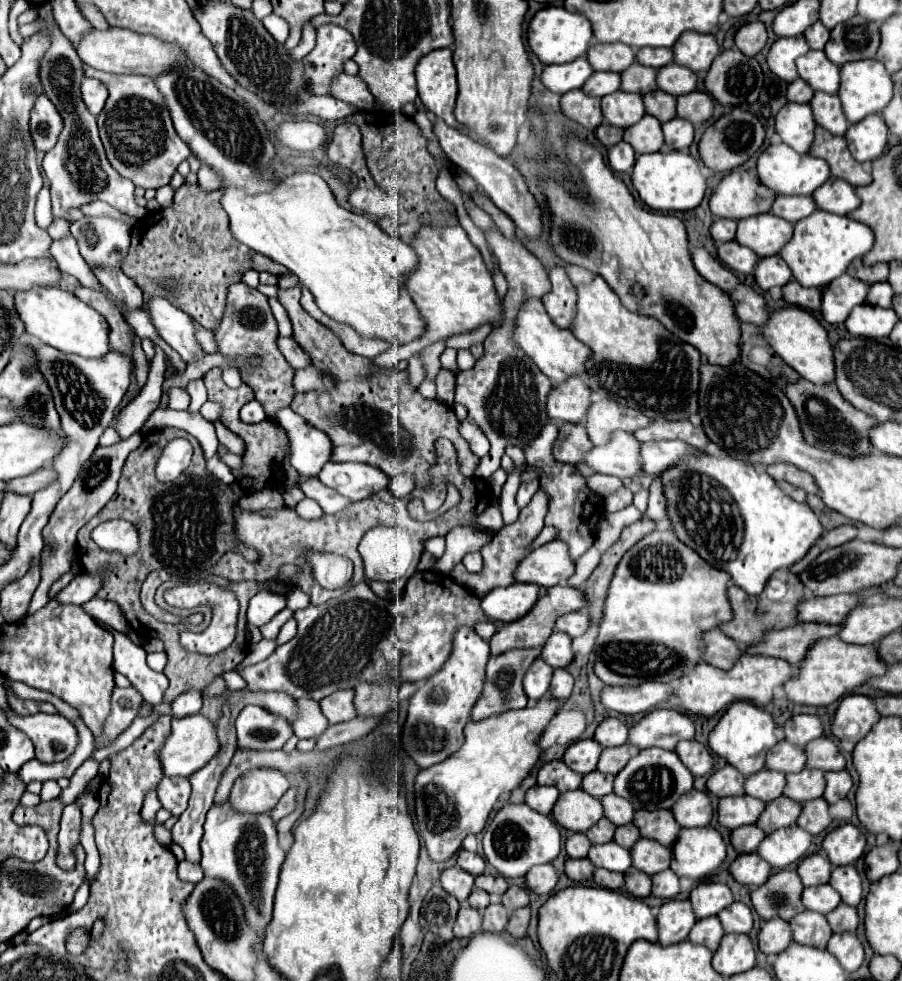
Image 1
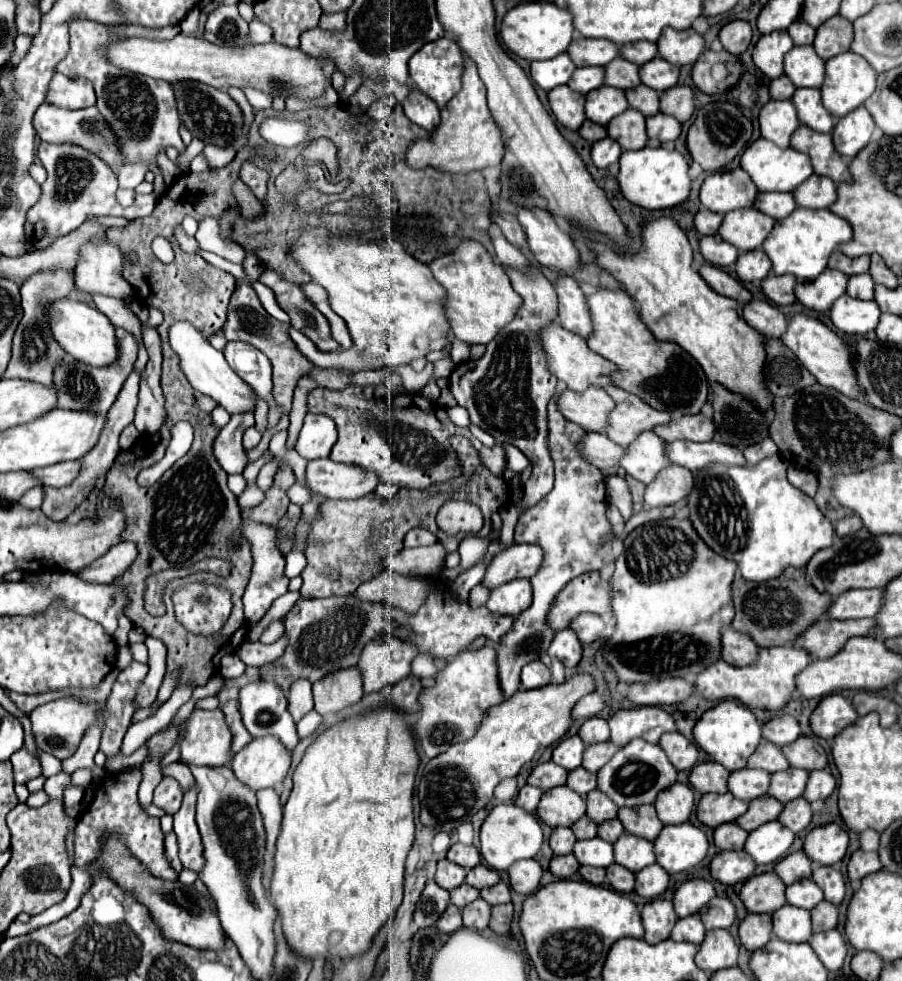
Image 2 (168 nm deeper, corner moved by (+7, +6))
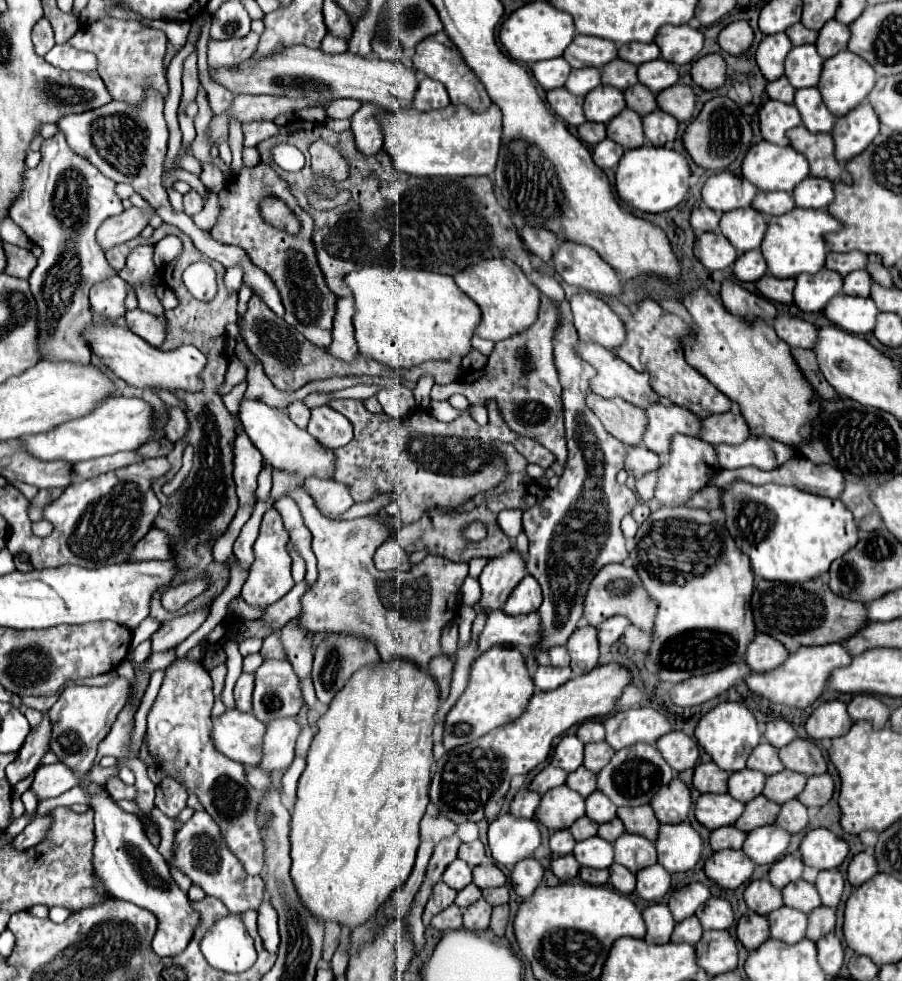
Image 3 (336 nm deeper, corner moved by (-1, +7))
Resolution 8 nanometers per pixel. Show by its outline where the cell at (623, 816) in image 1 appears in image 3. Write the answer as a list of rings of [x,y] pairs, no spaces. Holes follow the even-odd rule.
[[[595,791],[585,799],[585,815],[595,821],[595,823],[605,823],[611,821],[617,813],[617,807],[609,801],[609,797],[605,797],[603,793]]]

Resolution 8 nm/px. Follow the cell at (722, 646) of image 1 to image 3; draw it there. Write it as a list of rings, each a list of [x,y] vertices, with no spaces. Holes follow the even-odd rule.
[[[757,633],[745,653],[745,661],[755,673],[775,669],[785,661],[785,657],[789,657],[789,651],[783,645],[779,645],[775,637],[769,637],[765,633]]]

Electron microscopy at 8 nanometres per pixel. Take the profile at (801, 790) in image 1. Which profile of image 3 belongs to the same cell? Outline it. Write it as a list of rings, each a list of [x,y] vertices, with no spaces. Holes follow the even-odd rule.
[[[781,771],[781,773],[775,773],[771,777],[767,777],[765,781],[765,789],[763,789],[763,795],[775,803],[785,803],[785,801],[791,801],[797,797],[797,793],[801,793],[801,789],[805,787],[805,781],[807,777],[801,775],[801,773],[795,773],[795,771]]]

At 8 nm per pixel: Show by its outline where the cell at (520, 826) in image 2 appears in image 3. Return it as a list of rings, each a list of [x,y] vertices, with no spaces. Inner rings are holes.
[[[511,813],[497,817],[491,825],[489,825],[489,849],[491,855],[497,863],[505,865],[505,867],[513,867],[515,863],[519,863],[521,859],[533,857],[533,851],[539,847],[541,843],[541,833],[539,827],[533,819],[517,819]]]

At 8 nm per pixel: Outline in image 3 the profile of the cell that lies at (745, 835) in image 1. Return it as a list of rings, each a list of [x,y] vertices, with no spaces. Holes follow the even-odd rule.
[[[719,827],[711,831],[711,849],[713,851],[723,851],[723,849],[741,849],[745,841],[745,833],[739,831],[737,827]]]

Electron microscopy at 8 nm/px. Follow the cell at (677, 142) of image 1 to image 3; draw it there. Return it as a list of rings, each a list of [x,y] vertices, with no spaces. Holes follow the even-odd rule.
[[[655,109],[653,113],[643,117],[643,133],[651,145],[667,147],[675,141],[677,119],[661,109]]]

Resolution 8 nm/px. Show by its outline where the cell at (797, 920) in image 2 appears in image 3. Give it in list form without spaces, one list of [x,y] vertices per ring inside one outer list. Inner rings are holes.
[[[781,907],[769,913],[767,919],[769,919],[769,935],[773,939],[781,939],[785,943],[799,943],[805,937],[807,915],[797,909]]]

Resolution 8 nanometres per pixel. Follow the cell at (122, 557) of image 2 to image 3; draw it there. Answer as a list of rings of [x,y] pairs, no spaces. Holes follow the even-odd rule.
[[[151,529],[131,551],[131,561],[149,561],[149,559],[171,559],[173,549],[169,545],[169,535],[161,529]]]

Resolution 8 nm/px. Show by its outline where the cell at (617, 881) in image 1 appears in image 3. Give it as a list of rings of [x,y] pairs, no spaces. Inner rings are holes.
[[[581,867],[579,869],[579,877],[589,883],[589,885],[605,885],[609,881],[609,871],[607,869],[589,869],[589,867]]]

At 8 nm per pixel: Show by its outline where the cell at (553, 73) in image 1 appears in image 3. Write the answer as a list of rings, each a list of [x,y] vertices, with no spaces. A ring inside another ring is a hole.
[[[557,57],[557,59],[533,63],[531,71],[533,71],[533,77],[537,79],[537,83],[545,91],[549,91],[549,89],[557,89],[557,87],[565,85],[565,81],[571,73],[571,65],[563,57]]]

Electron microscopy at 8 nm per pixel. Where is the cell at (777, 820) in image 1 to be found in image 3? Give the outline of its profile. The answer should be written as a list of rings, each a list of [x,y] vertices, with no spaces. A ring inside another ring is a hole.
[[[759,795],[753,801],[745,803],[745,813],[737,819],[735,827],[749,833],[751,829],[757,829],[757,827],[763,827],[763,825],[773,825],[777,811],[779,811],[777,803]]]

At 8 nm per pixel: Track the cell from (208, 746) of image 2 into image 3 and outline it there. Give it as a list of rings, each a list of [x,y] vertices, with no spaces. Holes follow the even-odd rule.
[[[225,711],[221,717],[213,719],[213,743],[223,755],[237,763],[259,765],[265,729],[265,723],[257,721],[249,711]]]

